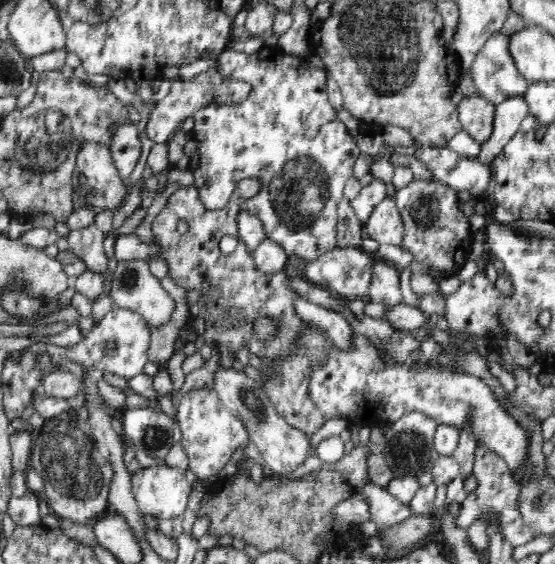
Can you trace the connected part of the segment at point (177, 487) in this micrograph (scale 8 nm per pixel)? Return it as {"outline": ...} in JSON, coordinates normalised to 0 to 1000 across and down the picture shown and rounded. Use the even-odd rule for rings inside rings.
{"outline":[[[295,823],[250,830],[236,844],[238,872],[256,913],[272,913],[283,922],[326,915],[339,899],[344,860],[333,848],[333,833],[310,830]]]}

